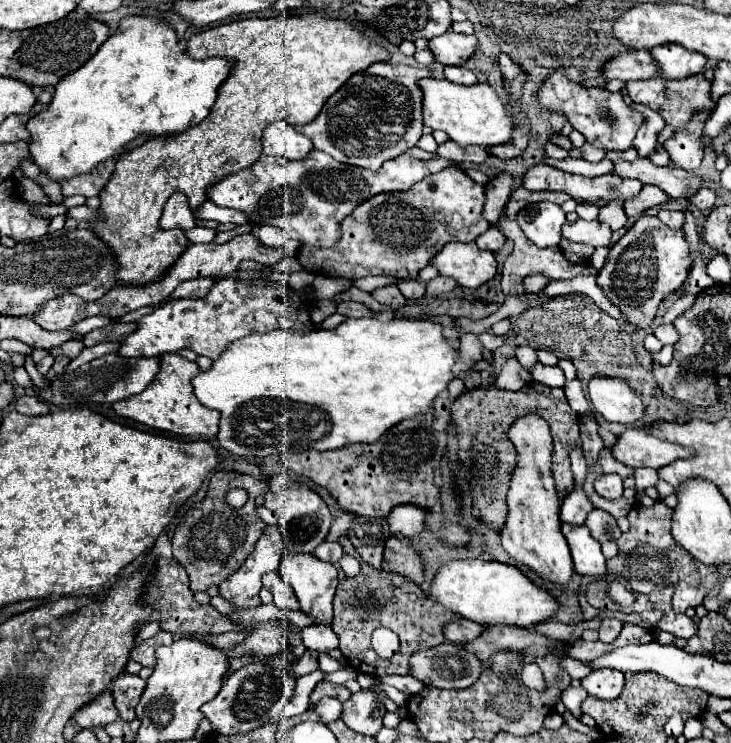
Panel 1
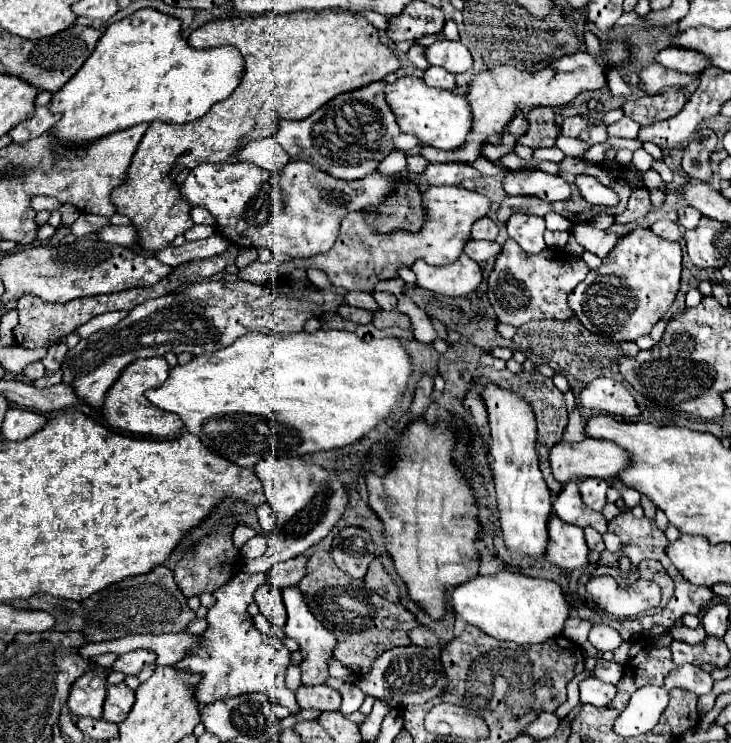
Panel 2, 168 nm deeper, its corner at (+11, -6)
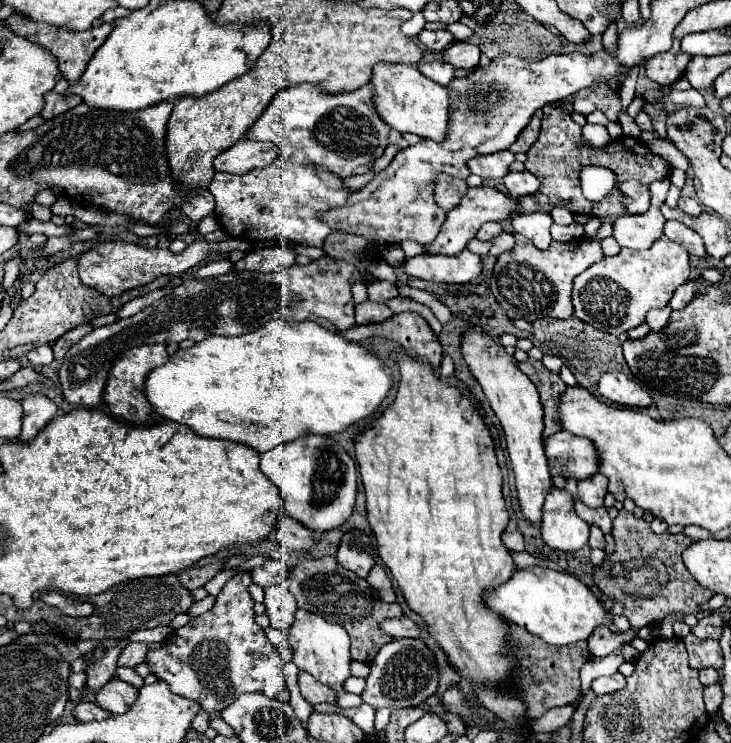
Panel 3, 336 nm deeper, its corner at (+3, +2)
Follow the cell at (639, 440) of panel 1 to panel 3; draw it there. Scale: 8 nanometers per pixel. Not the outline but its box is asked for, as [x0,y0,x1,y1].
[544,430,598,480]

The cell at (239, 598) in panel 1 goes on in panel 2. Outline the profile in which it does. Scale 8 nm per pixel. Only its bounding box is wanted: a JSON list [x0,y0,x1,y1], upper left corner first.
[174,572,300,714]

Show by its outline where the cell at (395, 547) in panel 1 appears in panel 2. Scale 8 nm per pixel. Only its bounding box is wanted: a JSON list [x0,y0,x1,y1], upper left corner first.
[364,560,400,602]

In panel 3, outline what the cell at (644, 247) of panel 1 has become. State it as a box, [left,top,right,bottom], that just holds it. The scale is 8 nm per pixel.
[574,236,690,334]

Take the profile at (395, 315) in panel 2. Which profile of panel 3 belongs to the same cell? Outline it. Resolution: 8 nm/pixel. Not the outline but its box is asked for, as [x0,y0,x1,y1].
[340,312,442,372]

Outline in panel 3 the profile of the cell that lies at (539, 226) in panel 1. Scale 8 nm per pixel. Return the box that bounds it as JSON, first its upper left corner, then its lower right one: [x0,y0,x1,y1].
[512,212,552,250]

